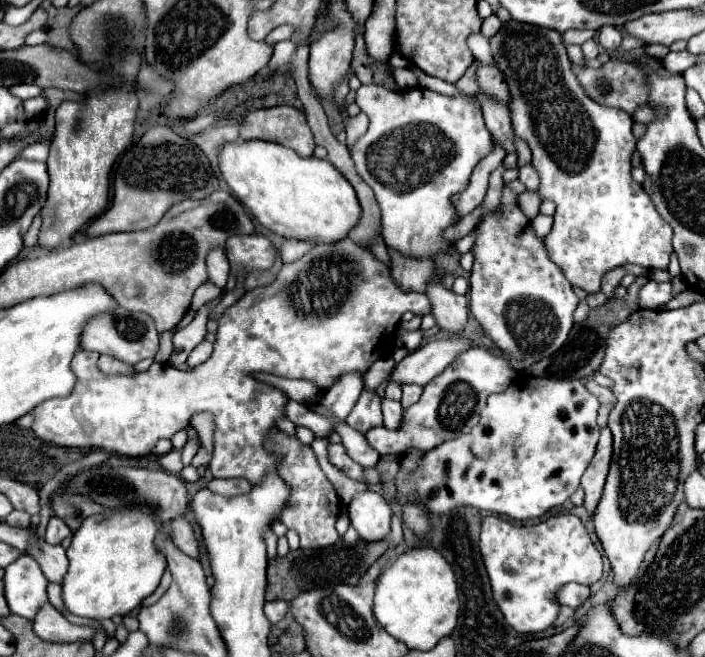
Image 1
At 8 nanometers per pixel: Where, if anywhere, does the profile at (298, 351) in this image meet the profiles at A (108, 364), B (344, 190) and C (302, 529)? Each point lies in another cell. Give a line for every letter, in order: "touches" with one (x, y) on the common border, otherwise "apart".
A: touches (110, 374)
B: touches (331, 241)
C: touches (271, 450)

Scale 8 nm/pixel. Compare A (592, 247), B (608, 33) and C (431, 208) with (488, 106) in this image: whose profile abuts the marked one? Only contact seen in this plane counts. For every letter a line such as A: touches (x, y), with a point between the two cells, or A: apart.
A: touches (510, 119)
B: apart
C: touches (484, 123)

